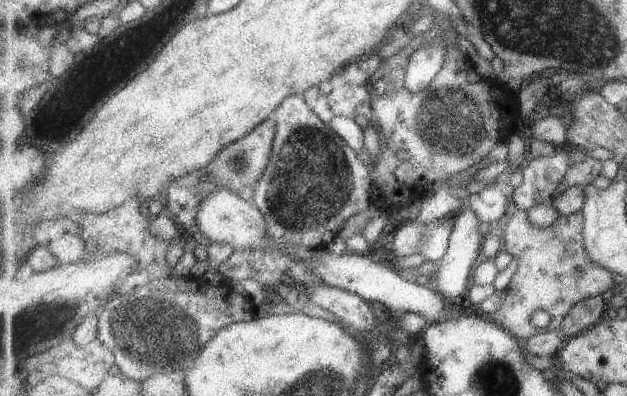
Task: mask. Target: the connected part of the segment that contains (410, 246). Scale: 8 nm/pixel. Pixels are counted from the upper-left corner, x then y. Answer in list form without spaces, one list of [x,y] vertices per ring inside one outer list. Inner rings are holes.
[[[448,213],[426,225],[407,220],[405,224],[401,224],[394,236],[388,259],[420,253],[426,260],[441,260],[448,251],[455,219],[454,213]]]

